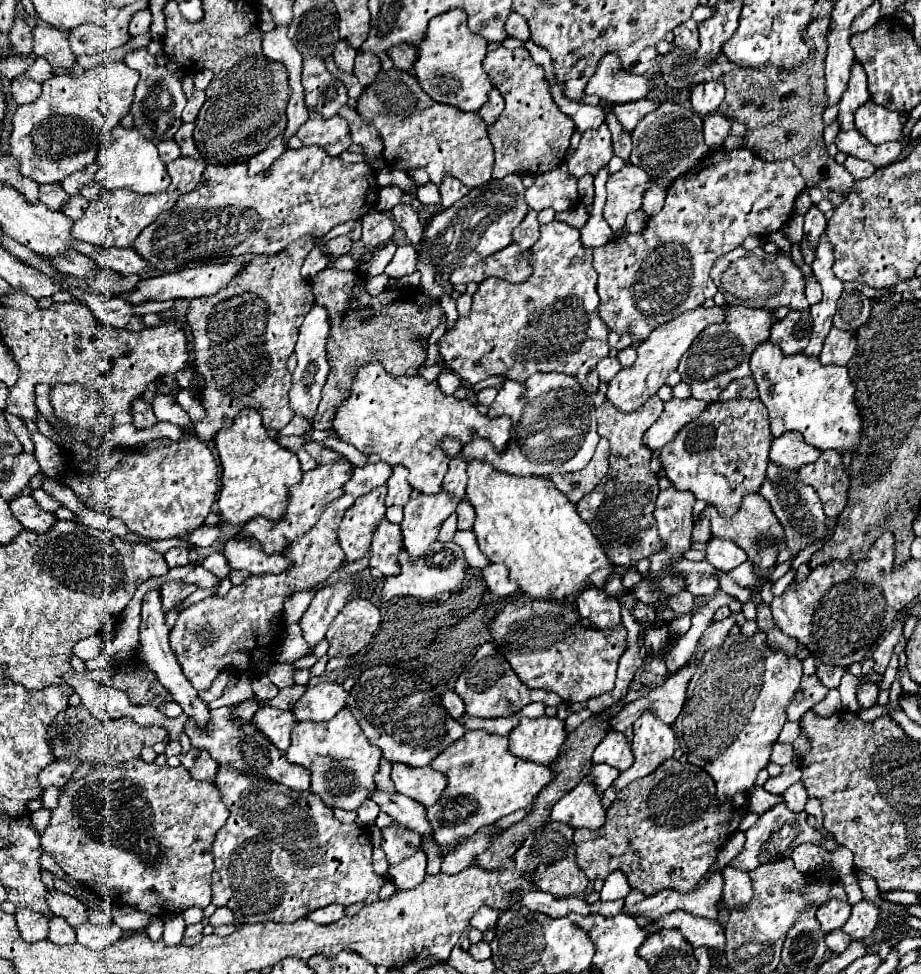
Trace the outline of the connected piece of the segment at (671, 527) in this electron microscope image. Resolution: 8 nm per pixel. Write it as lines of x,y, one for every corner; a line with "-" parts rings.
674,487
660,491
656,499
654,519
664,547
662,551
650,557
652,573
658,573
670,563
682,559
684,551
690,549
690,535
694,527
694,517
692,517
694,501
696,501
694,495
688,491
678,491

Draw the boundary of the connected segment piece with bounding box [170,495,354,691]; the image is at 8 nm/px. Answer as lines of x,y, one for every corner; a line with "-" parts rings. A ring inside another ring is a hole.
342,495
332,501
318,523
312,525
304,537
292,541
288,549
284,549
284,557
292,561
292,565
280,575
252,575
244,581
244,585
236,585
228,591
228,595
212,595
204,601
192,603
176,619
176,625
170,633
170,645
182,665
186,679
194,689
210,689
212,681
220,671
256,671
264,657
272,657
274,637
282,629
282,611
284,601
298,591
308,591
314,585
326,581
330,573
334,573
342,561
344,551
336,541
336,529
346,513
346,509
354,503
352,495

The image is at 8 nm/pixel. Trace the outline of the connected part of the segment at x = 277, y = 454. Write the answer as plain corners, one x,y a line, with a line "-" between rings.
256,409
240,411
228,429
220,429
214,443
222,465
222,491
218,497
220,517
234,525
242,525
254,517
266,517
272,521
280,519
288,507
290,487
302,481
302,469
296,453
268,437

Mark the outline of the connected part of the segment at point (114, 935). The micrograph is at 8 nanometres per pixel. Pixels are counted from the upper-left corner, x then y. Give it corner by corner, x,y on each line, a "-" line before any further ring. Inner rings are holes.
86,921
76,927
76,941
94,951
118,941
120,937
122,937
122,929
114,921
104,923
104,925
92,925

